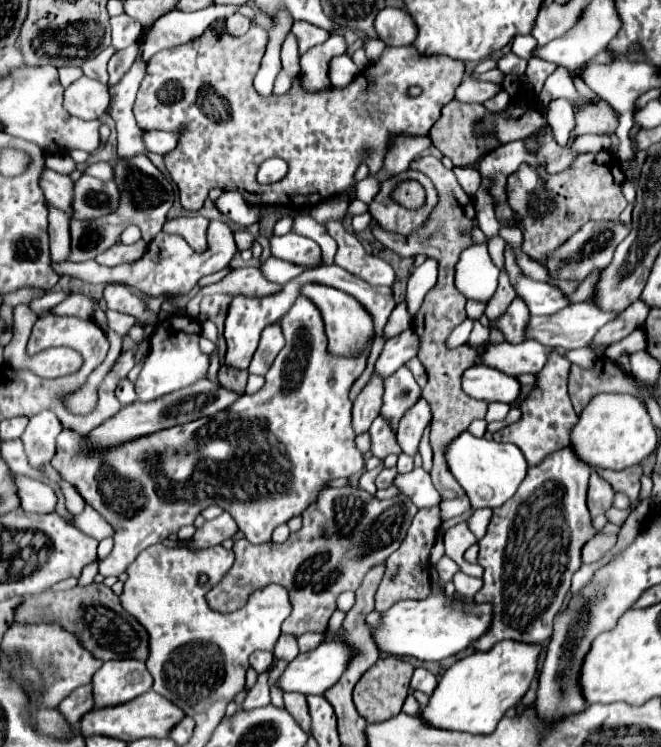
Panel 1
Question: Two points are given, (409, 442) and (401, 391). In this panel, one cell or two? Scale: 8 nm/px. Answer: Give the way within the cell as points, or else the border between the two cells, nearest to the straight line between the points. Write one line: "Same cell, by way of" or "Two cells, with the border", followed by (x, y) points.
Two cells, with the border (395, 431), (398, 429), (400, 418), (403, 417), (403, 415), (416, 403), (416, 400), (418, 398), (421, 398), (422, 396)

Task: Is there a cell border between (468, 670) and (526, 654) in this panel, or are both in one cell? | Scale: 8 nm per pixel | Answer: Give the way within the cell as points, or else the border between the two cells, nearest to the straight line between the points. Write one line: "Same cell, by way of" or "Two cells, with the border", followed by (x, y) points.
Same cell, by way of (488, 676)

